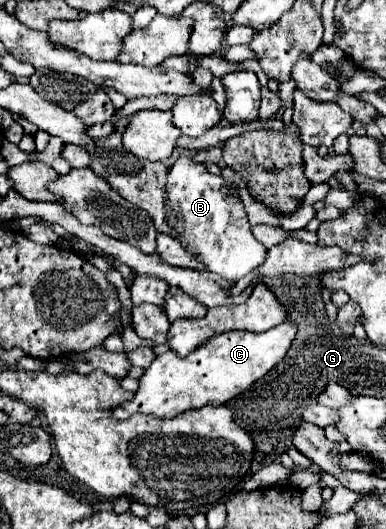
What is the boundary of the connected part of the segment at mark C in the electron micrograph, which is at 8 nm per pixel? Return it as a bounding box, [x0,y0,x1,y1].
[109,322,295,420]

